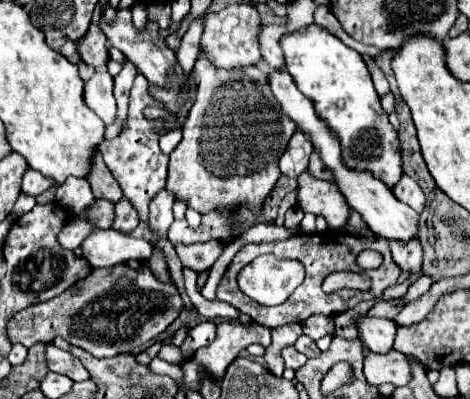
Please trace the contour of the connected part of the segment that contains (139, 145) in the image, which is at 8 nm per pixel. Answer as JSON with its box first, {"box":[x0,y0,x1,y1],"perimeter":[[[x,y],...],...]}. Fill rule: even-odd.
{"box":[100,73,168,221],"perimeter":[[[138,73],[134,79],[134,85],[130,89],[130,111],[128,111],[126,127],[122,129],[122,133],[116,139],[102,141],[102,145],[100,145],[100,151],[102,151],[102,157],[108,165],[108,169],[112,171],[114,179],[118,181],[118,185],[122,187],[124,195],[130,199],[130,203],[134,205],[134,209],[138,211],[142,221],[148,221],[150,199],[158,191],[162,191],[166,185],[166,167],[168,167],[168,155],[164,155],[158,147],[158,139],[160,139],[164,121],[162,119],[146,119],[144,109],[148,109],[148,107],[164,109],[164,105],[158,103],[158,99],[154,99],[150,95],[148,79],[142,73]],[[142,159],[154,159],[154,163],[146,163],[146,167],[142,167]]]}

